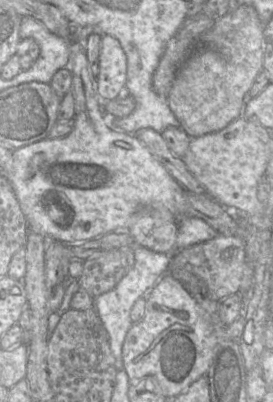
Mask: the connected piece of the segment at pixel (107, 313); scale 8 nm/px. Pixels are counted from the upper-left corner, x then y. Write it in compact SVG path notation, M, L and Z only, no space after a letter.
M134 246L135 263L120 282L110 291L101 294L94 300L94 309L97 312L108 336L110 349L115 359L117 371L124 370L122 347L127 332L133 325L130 312L134 303L152 289L158 280L168 273L171 258L174 253L159 253L143 246Z

